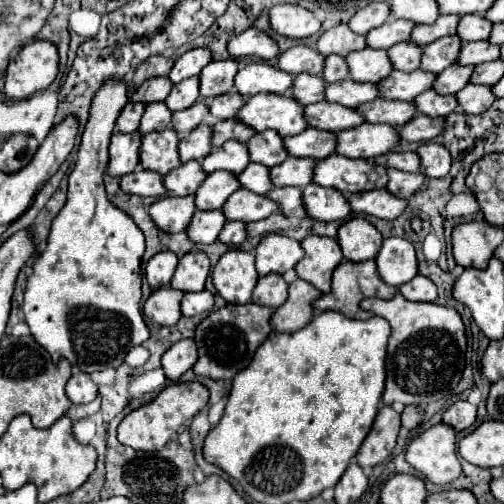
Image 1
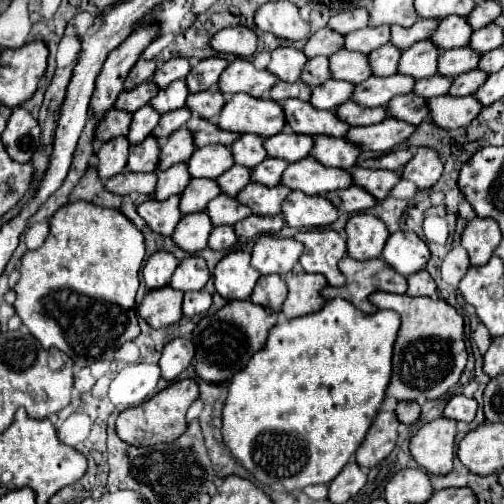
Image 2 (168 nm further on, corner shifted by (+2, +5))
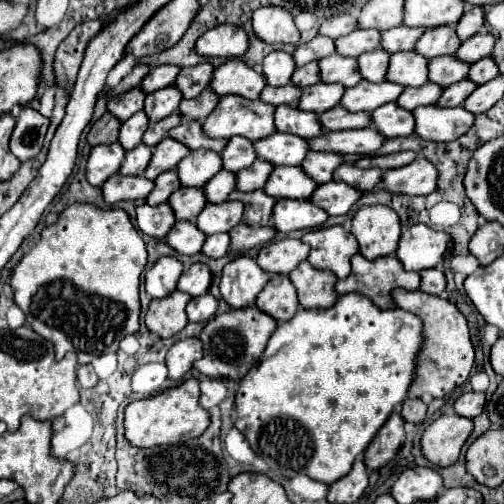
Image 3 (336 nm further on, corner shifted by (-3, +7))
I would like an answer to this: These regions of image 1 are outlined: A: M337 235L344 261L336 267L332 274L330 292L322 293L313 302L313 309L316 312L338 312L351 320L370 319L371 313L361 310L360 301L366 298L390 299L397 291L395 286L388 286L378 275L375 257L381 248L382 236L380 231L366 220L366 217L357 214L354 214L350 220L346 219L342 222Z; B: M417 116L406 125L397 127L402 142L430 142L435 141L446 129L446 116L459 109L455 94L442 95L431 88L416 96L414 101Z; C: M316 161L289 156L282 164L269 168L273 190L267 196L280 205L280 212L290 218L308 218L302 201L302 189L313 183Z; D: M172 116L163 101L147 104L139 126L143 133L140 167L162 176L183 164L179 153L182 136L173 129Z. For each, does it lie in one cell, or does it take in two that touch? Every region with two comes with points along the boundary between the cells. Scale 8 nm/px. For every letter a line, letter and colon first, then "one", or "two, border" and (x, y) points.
A: two, border (374, 259), (369, 258), (361, 261), (344, 260)
B: two, border (417, 113), (422, 112), (428, 115), (444, 117)
C: two, border (273, 187), (297, 186), (301, 189)
D: two, border (171, 126), (161, 131), (149, 131), (143, 135)

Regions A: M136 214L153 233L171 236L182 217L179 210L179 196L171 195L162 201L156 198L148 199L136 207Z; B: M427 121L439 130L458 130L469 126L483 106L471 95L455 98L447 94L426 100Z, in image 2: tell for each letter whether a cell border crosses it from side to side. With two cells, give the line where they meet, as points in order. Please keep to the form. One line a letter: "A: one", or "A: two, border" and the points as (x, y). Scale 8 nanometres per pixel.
A: one
B: one

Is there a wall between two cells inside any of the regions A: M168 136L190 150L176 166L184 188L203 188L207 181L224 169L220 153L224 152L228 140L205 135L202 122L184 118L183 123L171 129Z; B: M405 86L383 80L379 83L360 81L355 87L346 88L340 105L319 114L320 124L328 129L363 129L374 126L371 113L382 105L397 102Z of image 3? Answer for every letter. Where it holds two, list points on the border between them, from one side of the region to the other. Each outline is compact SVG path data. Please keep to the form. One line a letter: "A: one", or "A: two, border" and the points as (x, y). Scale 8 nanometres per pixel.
A: two, border (190, 150), (208, 148), (219, 153)
B: two, border (340, 103), (349, 110), (365, 111), (370, 114)

